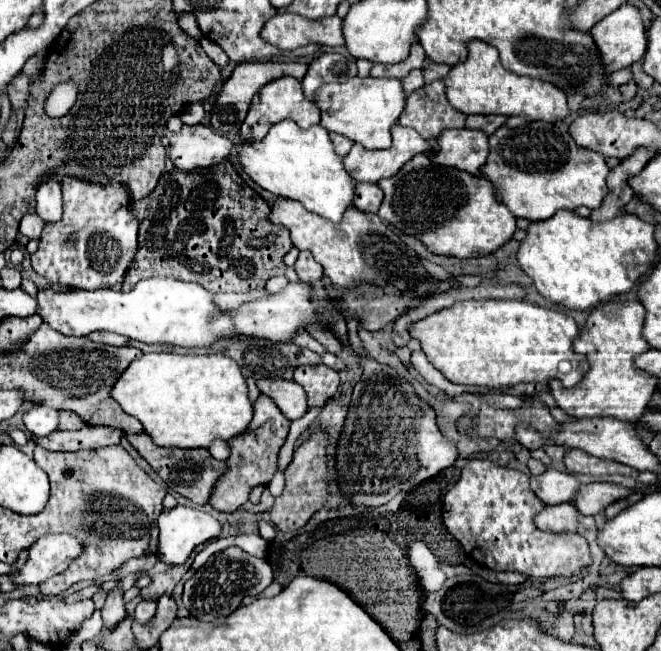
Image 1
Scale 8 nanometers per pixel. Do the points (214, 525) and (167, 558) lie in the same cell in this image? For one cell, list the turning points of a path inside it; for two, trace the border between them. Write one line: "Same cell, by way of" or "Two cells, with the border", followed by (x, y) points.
Same cell, by way of (186, 531)

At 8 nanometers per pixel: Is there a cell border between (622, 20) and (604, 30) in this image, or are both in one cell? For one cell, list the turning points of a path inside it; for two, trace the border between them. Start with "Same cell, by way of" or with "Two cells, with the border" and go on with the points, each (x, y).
Same cell, by way of (603, 28)

